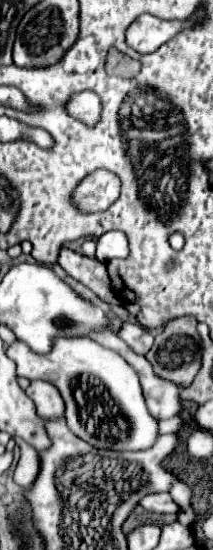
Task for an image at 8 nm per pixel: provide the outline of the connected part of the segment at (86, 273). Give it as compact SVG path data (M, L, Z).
M60 248L58 264L64 268L64 272L68 276L72 276L74 280L88 286L94 294L102 296L100 300L104 300L104 302L108 302L112 306L120 304L118 296L112 290L106 266L100 260L88 258L88 256L84 256L84 254L76 252L76 250L70 250L70 248Z

